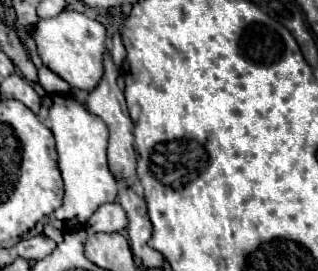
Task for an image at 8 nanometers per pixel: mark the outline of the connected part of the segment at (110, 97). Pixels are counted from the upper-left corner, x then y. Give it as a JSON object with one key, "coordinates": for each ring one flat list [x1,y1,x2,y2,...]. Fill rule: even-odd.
{"coordinates":[[107,51,103,55,103,77,97,83,97,87,93,91,89,91,85,105,93,115,101,117,109,129,109,167,111,167,111,171,119,175,123,185,133,185,133,181,137,179,137,175,135,175,135,151,133,151,133,123,131,123,129,113,127,113,123,91,117,87,117,75,119,75,117,67,113,65,113,59]]}

